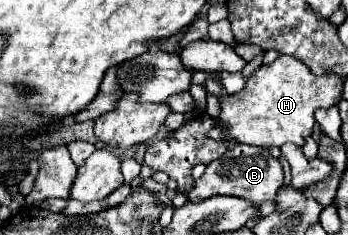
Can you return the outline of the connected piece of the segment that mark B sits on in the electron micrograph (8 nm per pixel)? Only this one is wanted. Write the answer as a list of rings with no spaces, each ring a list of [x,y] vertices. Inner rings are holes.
[[[233,145],[225,155],[211,161],[205,173],[195,181],[191,193],[187,193],[189,201],[203,201],[213,195],[233,195],[239,199],[247,199],[253,205],[261,205],[265,201],[275,201],[279,187],[283,185],[283,169],[279,159],[275,159],[267,149],[251,147],[251,145]]]

